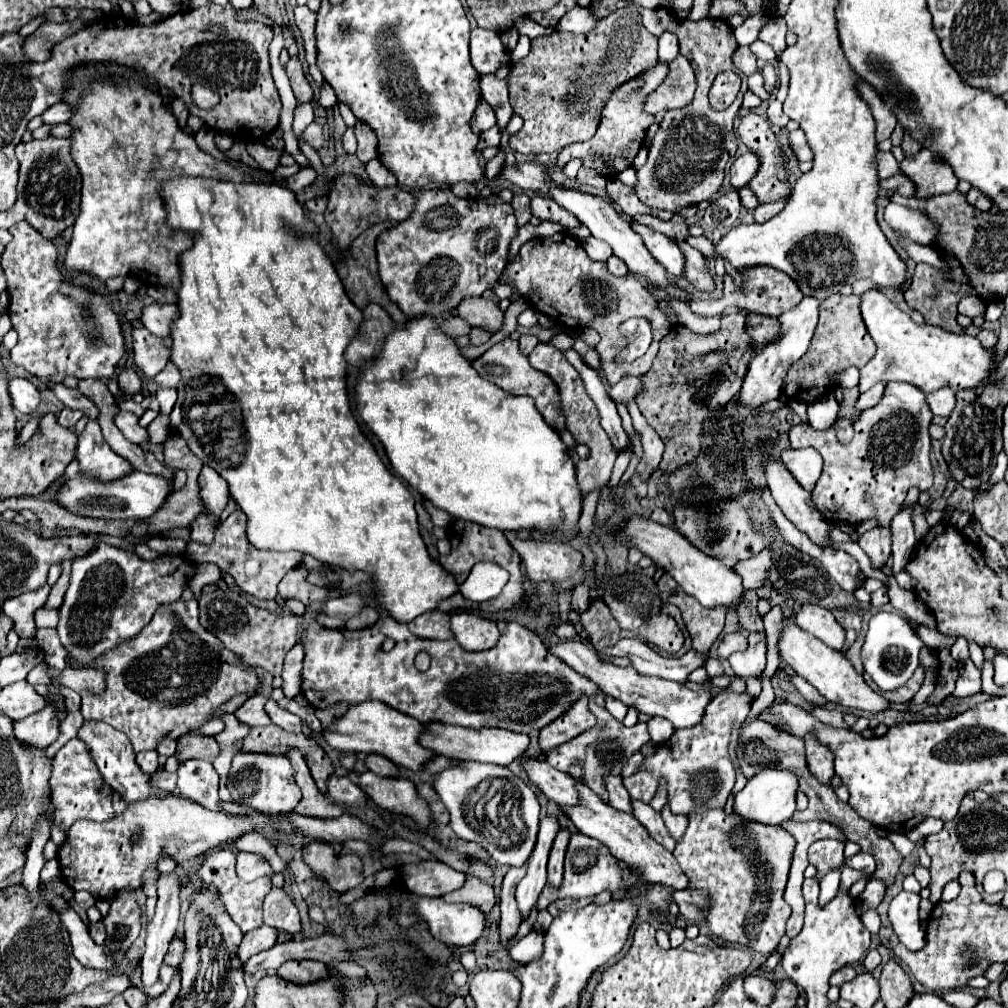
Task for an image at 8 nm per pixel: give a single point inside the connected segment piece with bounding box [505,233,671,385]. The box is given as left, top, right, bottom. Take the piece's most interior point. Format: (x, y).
(556, 276)

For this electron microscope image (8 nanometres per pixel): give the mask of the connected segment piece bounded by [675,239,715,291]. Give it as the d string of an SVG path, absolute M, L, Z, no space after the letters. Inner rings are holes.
M675 239L675 243L679 245L679 249L681 249L683 255L685 255L685 277L687 277L693 285L697 285L699 289L713 291L715 283L713 283L713 279L711 279L711 275L709 275L709 271L707 271L707 265L705 265L703 255L701 255L697 249L693 249L687 241L677 241L677 239Z

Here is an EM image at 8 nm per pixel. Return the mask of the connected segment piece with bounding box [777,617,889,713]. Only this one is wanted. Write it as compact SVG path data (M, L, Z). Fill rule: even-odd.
M783 617L781 623L781 633L777 641L779 657L803 679L807 679L827 701L833 701L837 705L849 707L849 709L859 709L867 713L879 713L889 707L889 703L877 695L865 681L863 677L853 669L853 665L835 649L827 647L823 641L815 639L811 633L799 629L789 617Z

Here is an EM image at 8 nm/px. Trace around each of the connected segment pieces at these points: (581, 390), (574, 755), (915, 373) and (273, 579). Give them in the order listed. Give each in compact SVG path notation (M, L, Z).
M537 343L537 347L531 351L529 355L529 361L535 369L547 373L559 387L561 391L561 405L563 405L563 413L567 417L567 429L571 431L571 435L575 437L577 443L581 445L587 445L591 455L589 459L585 461L579 461L577 465L577 481L579 481L579 489L583 491L583 495L595 491L595 489L601 489L601 491L607 491L609 489L609 479L611 479L611 471L613 471L613 465L615 465L615 459L617 459L617 451L609 439L609 435L603 431L601 423L599 423L599 413L597 413L597 407L595 403L591 401L591 397L585 393L585 387L583 387L583 381L579 377L579 373L575 371L575 367L565 359L563 351L559 351L555 345L551 343Z
M595 701L589 703L589 711L597 717L597 725L593 729L583 731L581 735L573 737L571 741L555 747L553 751L547 753L547 763L551 767L557 767L559 771L579 779L581 783L589 785L591 789L595 789L597 795L601 795L607 801L607 791L603 785L603 775L619 775L623 763L641 749L641 745L645 745L649 741L649 733L647 733L647 725L645 723L637 723L635 727L627 729L623 727L623 723L619 723L613 715L609 715L607 709L595 705Z
M879 289L865 291L861 295L859 309L867 331L877 345L875 357L861 369L861 391L867 391L881 381L913 383L925 393L931 393L943 385L951 385L953 391L961 391L981 385L993 373L991 351L983 349L981 353L981 343L977 341L977 337L967 333L951 333L947 329L927 323L917 325Z
M233 511L217 527L215 541L211 545L199 545L195 541L189 541L185 553L195 563L205 563L205 561L217 563L219 569L229 573L243 591L255 595L257 599L277 599L279 581L287 575L287 571L299 567L301 557L303 557L303 553L299 553L299 551L281 553L281 551L261 551L257 547L251 547L251 543L247 539L247 519L243 515L243 511Z

